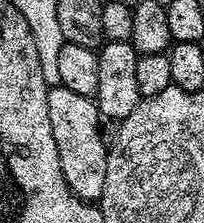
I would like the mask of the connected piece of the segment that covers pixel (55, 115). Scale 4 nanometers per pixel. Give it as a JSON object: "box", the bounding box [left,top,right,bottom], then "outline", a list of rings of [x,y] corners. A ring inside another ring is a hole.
{"box":[48,86,108,204],"outline":[[[64,86],[48,89],[49,124],[53,124],[53,140],[57,140],[57,156],[61,156],[61,170],[65,172],[65,184],[73,193],[92,204],[98,203],[105,188],[105,164],[107,163],[108,143],[103,143],[99,131],[101,115],[94,98],[77,96]]]}

